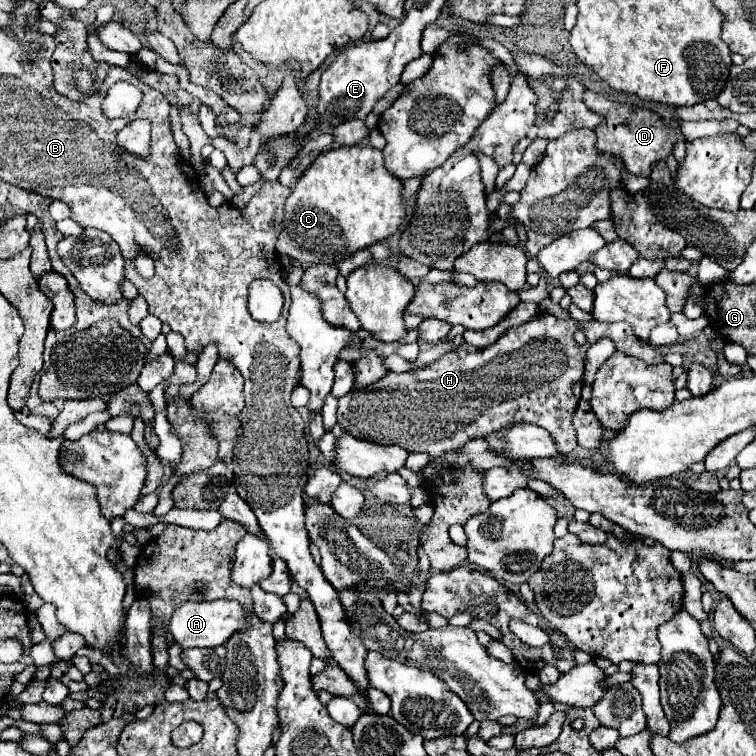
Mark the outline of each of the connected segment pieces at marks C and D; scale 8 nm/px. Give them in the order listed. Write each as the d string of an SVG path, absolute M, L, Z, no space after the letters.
M344 146L320 154L314 164L302 174L296 188L288 196L284 230L278 236L276 250L298 260L302 266L308 264L340 264L350 254L368 248L376 242L392 236L406 216L402 198L402 182L384 168L382 152L372 146Z
M592 90L584 92L584 104L604 116L604 122L600 122L596 126L596 148L598 152L610 152L616 154L624 160L626 168L630 174L636 176L650 176L652 166L658 160L666 160L666 156L672 154L672 146L680 140L684 140L682 132L676 128L668 128L664 126L664 122L658 118L658 114L644 110L644 108L634 108L630 104L618 104L618 102L610 102L600 94L594 94Z

